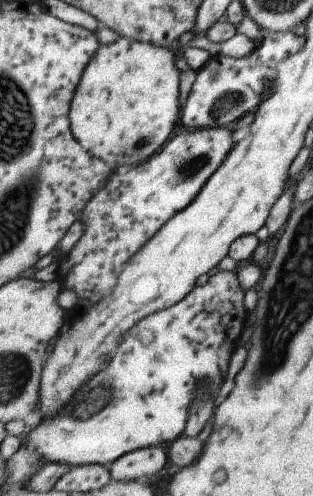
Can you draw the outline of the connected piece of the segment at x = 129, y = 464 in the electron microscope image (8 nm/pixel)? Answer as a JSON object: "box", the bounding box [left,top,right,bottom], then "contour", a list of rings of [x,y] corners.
{"box":[110,448,168,480],"contour":[[[144,448],[120,457],[110,468],[114,480],[138,480],[152,478],[168,464],[168,452],[160,448]]]}

